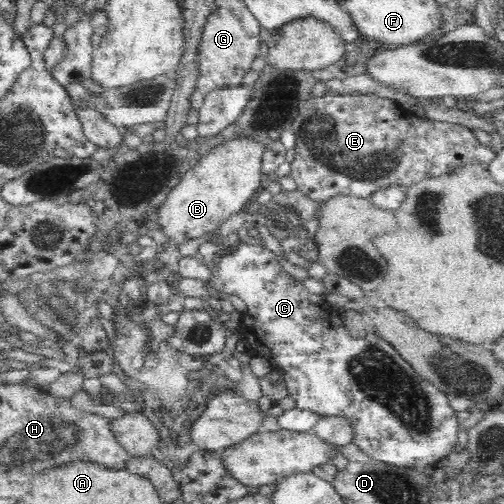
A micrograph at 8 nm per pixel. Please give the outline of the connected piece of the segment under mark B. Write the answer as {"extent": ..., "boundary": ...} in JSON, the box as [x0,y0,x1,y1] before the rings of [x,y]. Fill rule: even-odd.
{"extent":[156,136,266,245],"boundary":[[[247,136],[227,140],[224,144],[219,144],[205,152],[205,155],[199,158],[193,167],[190,166],[186,174],[182,175],[180,182],[168,194],[166,202],[156,209],[162,232],[166,234],[166,237],[175,245],[190,239],[200,239],[206,233],[214,232],[219,226],[222,226],[232,214],[238,214],[240,210],[245,209],[261,187],[264,175],[262,170],[264,152],[266,152],[264,141]]]}

